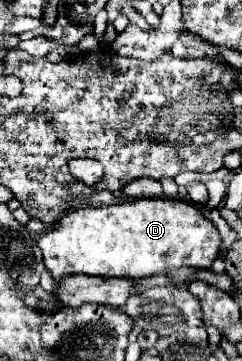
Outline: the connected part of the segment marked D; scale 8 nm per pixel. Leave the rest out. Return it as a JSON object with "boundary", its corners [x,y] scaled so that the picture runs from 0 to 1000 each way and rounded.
{"boundary":[[[562,551],[446,573],[331,573],[273,590],[248,618],[157,657],[157,684],[182,706],[182,734],[223,773],[256,762],[405,762],[405,767],[620,767],[744,740],[868,740],[909,712],[917,657],[893,623],[835,596],[835,579],[760,551]]]}

